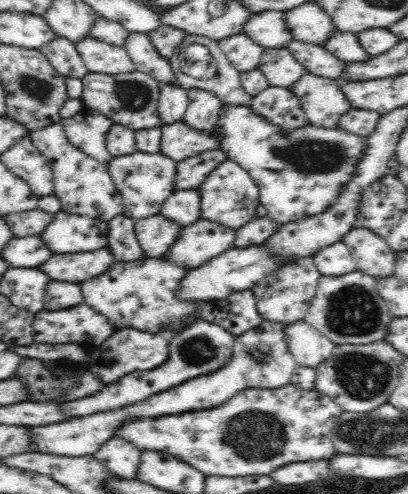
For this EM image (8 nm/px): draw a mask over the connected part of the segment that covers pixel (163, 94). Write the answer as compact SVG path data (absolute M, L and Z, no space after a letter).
M161 85L157 111L162 125L181 121L188 105L189 96L185 88L179 85Z

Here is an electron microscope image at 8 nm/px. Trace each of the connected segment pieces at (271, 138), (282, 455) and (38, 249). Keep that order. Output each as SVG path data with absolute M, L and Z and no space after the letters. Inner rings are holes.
M223 104L213 134L220 137L218 148L227 160L236 162L248 172L259 191L267 216L280 225L303 220L334 206L340 192L353 179L358 162L363 158L365 137L342 129L306 125L284 131L270 125L243 104Z
M288 383L275 389L244 389L220 408L184 412L160 418L130 418L114 430L114 436L132 442L140 450L174 454L206 476L262 476L292 462L329 460L336 454L331 435L342 409L316 389L302 390Z
M40 236L12 238L2 250L2 258L14 268L36 268L48 256L52 256L52 252L44 246Z

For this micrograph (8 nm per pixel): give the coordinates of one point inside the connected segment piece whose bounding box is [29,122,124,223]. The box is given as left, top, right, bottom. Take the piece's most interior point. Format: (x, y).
(84, 185)

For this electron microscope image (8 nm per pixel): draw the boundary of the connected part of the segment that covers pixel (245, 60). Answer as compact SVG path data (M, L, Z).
M240 33L219 40L219 47L238 72L258 69L264 47Z

